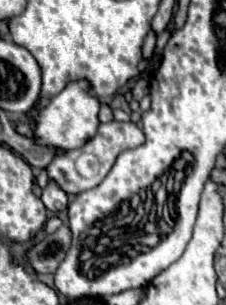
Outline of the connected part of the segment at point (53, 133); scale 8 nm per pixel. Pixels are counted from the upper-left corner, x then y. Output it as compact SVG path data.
M76 80L70 82L60 94L50 98L48 106L40 110L36 118L36 142L42 146L54 146L54 148L82 148L98 130L100 120L98 120L98 110L100 110L100 100L90 94L90 84L88 80Z

